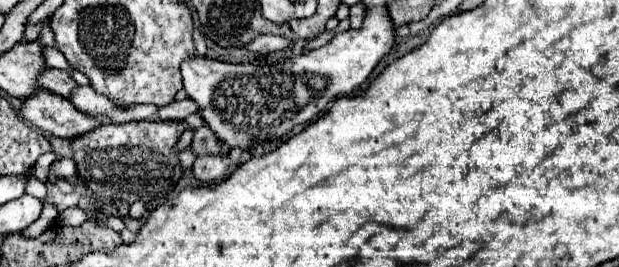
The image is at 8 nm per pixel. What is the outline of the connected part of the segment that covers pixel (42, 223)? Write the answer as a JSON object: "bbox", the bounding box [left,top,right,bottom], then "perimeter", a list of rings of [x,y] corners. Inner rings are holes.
{"bbox":[19,201,59,237],"perimeter":[[[43,201],[43,213],[41,213],[41,217],[33,225],[29,225],[27,229],[19,231],[19,235],[21,237],[39,237],[41,233],[45,233],[45,229],[49,229],[57,221],[57,215],[59,213],[57,213],[55,205],[51,201]]]}

